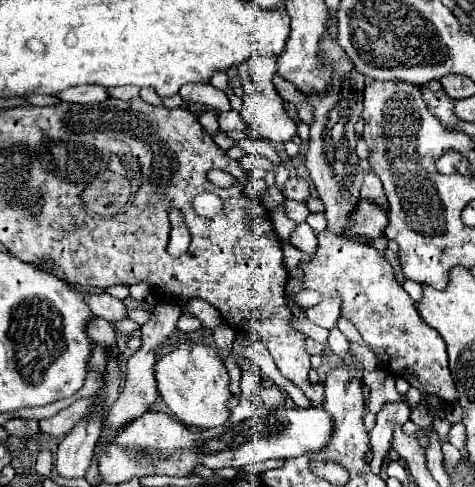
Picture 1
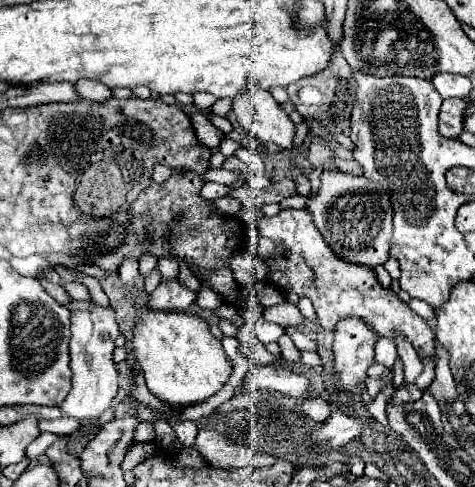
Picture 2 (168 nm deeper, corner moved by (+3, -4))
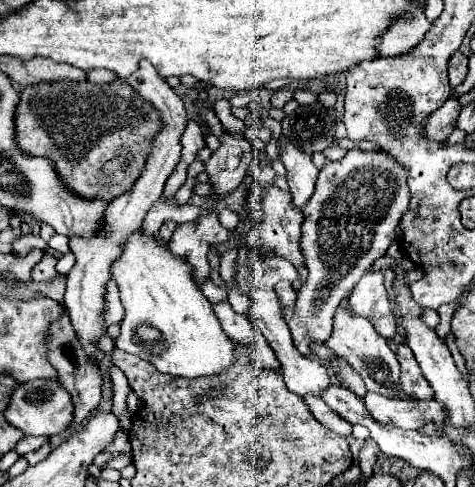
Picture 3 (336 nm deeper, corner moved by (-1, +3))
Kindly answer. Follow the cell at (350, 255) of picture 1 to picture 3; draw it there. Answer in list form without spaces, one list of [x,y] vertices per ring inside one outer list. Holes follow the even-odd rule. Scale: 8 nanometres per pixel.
[[[255,180],[249,189],[247,204],[252,204],[252,200],[256,200],[259,196],[262,196],[263,219],[259,223],[252,225],[251,233],[245,239],[247,247],[253,249],[253,251],[257,247],[265,255],[283,257],[291,265],[303,267],[305,265],[305,257],[303,257],[303,251],[301,251],[301,245],[299,245],[301,243],[301,225],[303,225],[303,213],[301,213],[301,209],[297,209],[293,205],[291,193],[285,193],[285,191],[277,189],[275,185],[267,185],[267,191],[263,192],[261,186],[262,184],[258,180]]]

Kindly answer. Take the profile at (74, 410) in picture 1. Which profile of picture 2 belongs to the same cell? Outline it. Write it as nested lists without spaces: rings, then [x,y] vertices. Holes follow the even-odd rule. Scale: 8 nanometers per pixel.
[[[43,432],[39,438],[35,438],[35,440],[33,440],[33,442],[27,446],[25,454],[27,454],[31,460],[35,460],[37,456],[45,454],[47,446],[49,446],[49,444],[53,444],[57,438],[59,438],[57,434],[51,434],[51,432]]]

